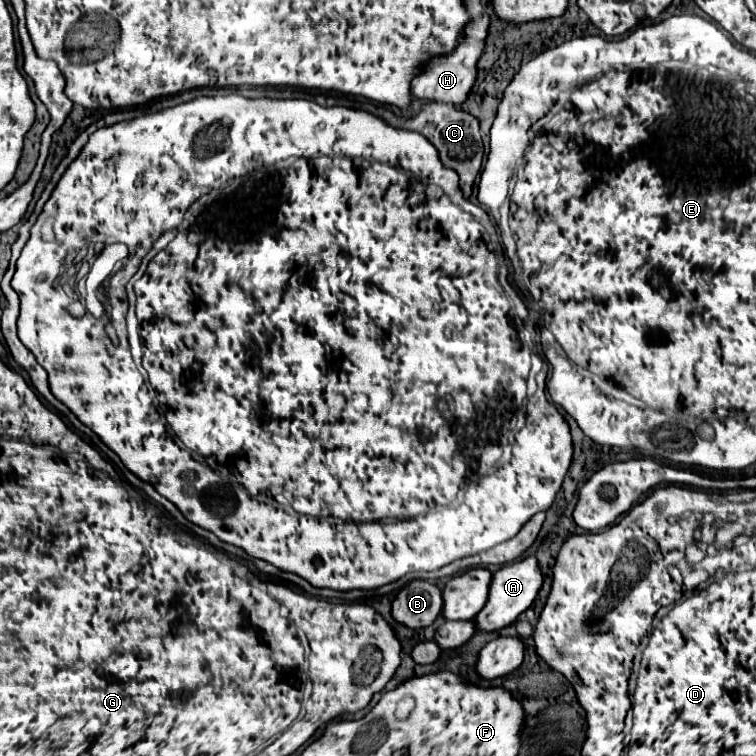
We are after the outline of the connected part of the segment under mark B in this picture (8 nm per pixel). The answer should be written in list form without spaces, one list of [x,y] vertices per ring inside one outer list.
[[[411,580],[409,584],[405,584],[391,606],[391,616],[411,628],[425,628],[429,626],[443,608],[443,598],[441,598],[441,590],[427,582],[427,580]]]

